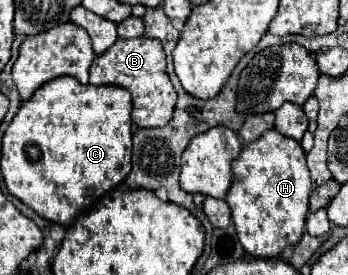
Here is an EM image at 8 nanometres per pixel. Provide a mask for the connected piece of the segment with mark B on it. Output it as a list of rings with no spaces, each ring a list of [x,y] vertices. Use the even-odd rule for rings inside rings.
[[[118,39],[102,55],[96,55],[90,67],[92,85],[120,85],[132,93],[132,121],[138,127],[164,127],[176,105],[176,91],[166,73],[166,57],[158,39]]]

